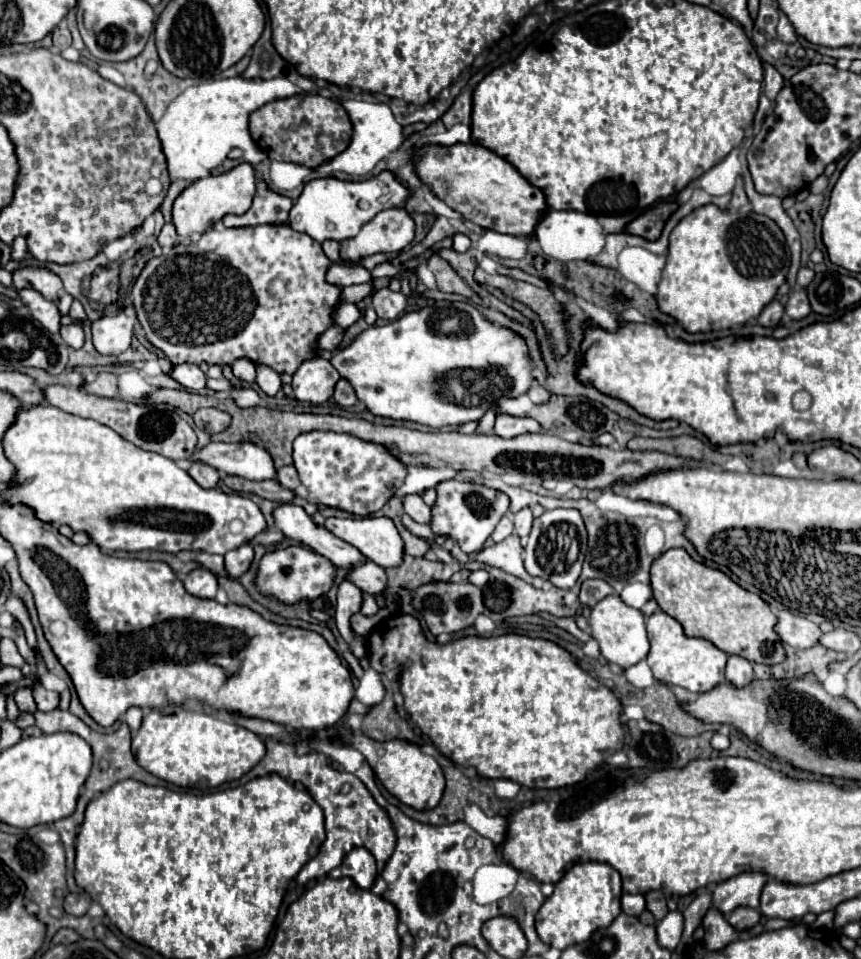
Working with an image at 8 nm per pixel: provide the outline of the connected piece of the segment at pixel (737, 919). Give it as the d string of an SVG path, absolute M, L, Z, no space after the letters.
M738 907L726 919L736 931L750 931L760 923L760 913L750 907Z

